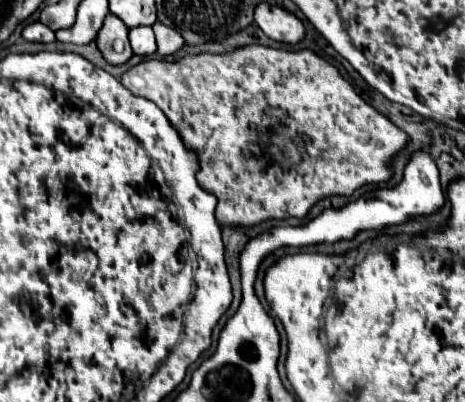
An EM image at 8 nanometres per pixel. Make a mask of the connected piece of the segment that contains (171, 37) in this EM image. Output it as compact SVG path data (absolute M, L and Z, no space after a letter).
M155 23L153 31L155 31L155 37L157 37L157 47L159 47L157 53L161 57L173 55L173 53L177 53L183 47L183 37L175 29L163 27L161 23Z

